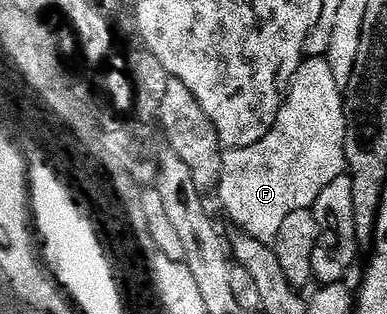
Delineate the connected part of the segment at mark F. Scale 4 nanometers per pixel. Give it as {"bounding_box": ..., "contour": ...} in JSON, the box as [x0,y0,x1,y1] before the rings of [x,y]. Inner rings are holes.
{"bounding_box":[216,56,346,242],"contour":[[[306,56],[290,83],[280,114],[260,142],[243,148],[232,148],[222,153],[222,173],[216,197],[232,223],[245,235],[273,242],[280,234],[284,218],[296,210],[313,209],[324,186],[336,182],[346,172],[346,102],[343,85],[336,82],[332,66],[325,56]]]}

